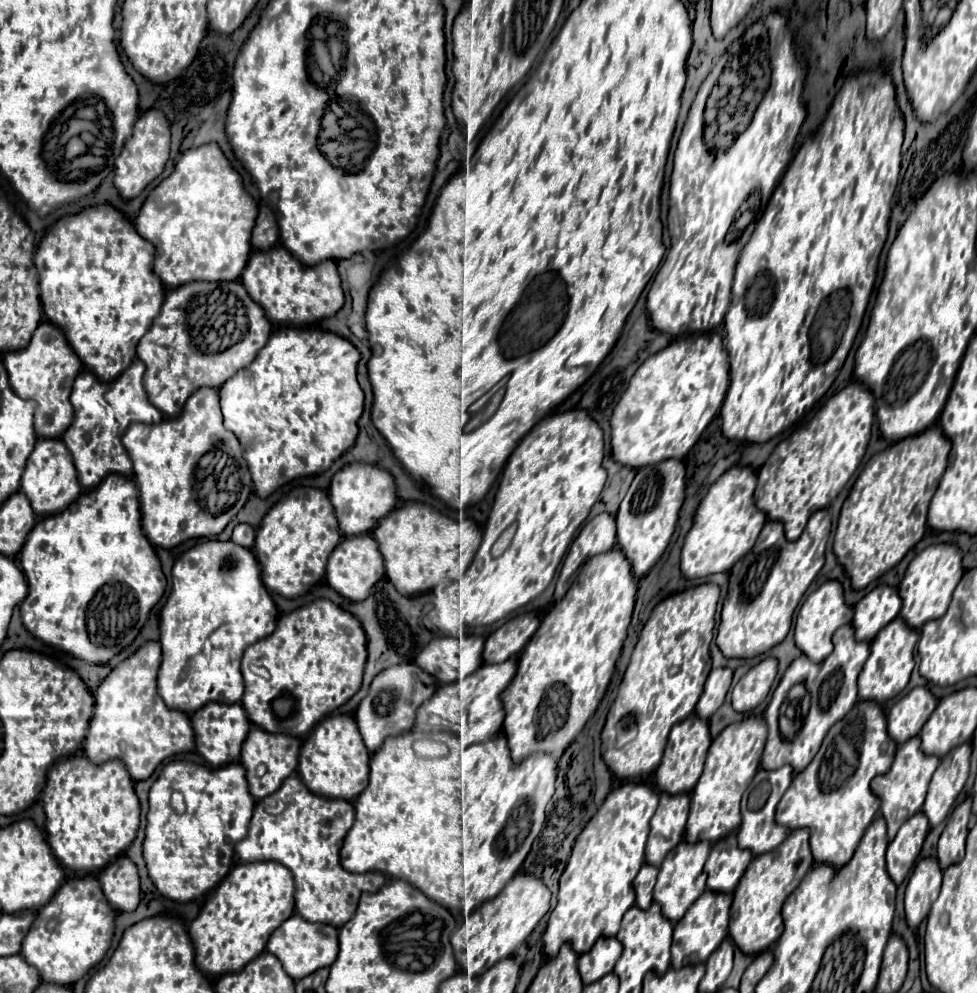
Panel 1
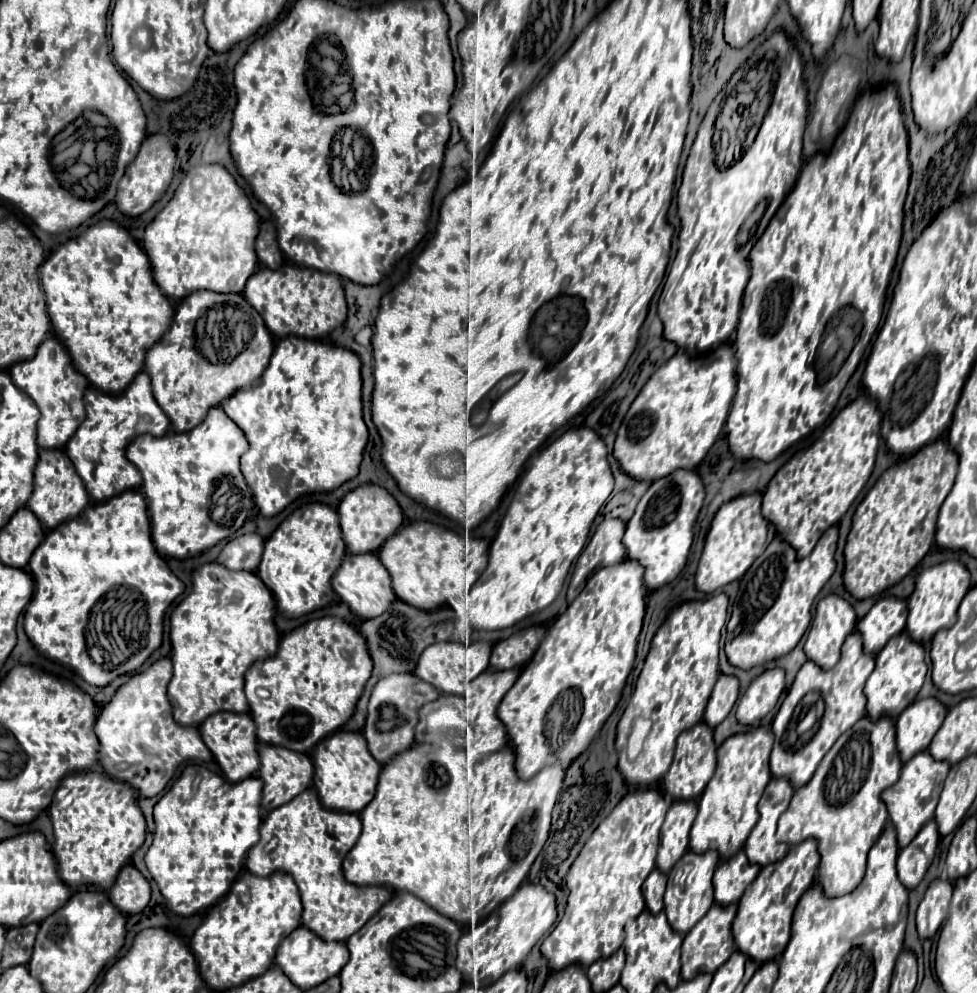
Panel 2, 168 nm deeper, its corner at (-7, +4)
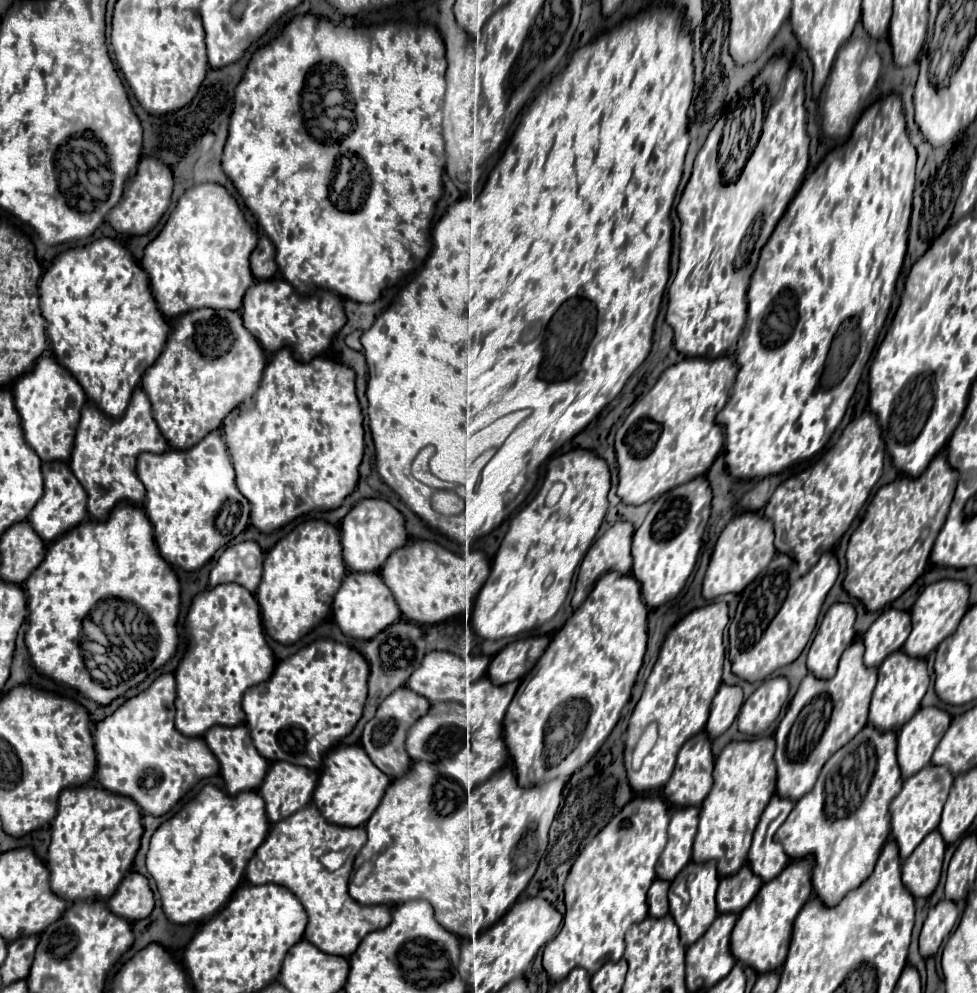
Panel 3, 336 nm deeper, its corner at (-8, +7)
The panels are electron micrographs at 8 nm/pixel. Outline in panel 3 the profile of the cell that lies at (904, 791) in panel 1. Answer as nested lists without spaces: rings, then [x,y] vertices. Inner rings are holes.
[[[926,766],[918,774],[904,780],[902,792],[892,800],[890,804],[890,816],[892,816],[892,836],[898,842],[900,858],[902,862],[914,852],[914,848],[924,840],[926,834],[934,832],[940,824],[940,814],[944,808],[944,802],[950,794],[950,786],[954,782],[954,776],[944,766]]]

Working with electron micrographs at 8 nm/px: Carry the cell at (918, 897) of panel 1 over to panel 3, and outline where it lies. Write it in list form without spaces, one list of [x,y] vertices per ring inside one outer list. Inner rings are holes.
[[[950,900],[938,902],[938,906],[928,912],[928,918],[926,918],[926,922],[922,926],[922,934],[920,934],[920,954],[922,954],[922,958],[930,958],[938,952],[942,942],[954,930],[958,916],[960,916],[958,906]]]

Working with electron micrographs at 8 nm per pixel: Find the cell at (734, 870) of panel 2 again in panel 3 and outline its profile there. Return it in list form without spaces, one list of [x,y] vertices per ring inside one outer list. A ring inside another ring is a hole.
[[[744,864],[736,876],[728,876],[720,880],[720,888],[716,894],[716,902],[720,914],[740,914],[762,888],[762,880],[752,874],[750,866]]]

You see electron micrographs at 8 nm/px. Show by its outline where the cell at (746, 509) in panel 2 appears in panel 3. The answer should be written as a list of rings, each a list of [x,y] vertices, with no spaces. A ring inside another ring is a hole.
[[[742,514],[728,522],[724,532],[720,534],[714,554],[710,558],[702,594],[706,600],[724,596],[724,594],[740,594],[772,560],[776,554],[774,548],[774,530],[772,522],[760,514]]]

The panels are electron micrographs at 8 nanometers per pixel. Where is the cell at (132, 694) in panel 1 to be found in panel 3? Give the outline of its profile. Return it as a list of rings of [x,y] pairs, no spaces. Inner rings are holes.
[[[162,674],[158,680],[154,680],[154,684],[138,694],[136,698],[130,698],[124,706],[120,706],[112,716],[104,718],[94,732],[94,746],[96,746],[96,760],[98,760],[98,768],[96,768],[96,780],[100,782],[100,786],[108,792],[116,792],[120,796],[128,796],[132,798],[144,814],[150,816],[164,816],[166,812],[170,812],[184,796],[188,790],[192,790],[202,778],[214,776],[220,770],[218,760],[214,758],[214,754],[210,752],[210,748],[206,746],[206,742],[202,738],[186,738],[182,736],[176,728],[174,728],[174,700],[176,700],[176,684],[174,684],[174,676],[172,674]],[[148,772],[158,772],[162,774],[160,780],[150,788],[140,788],[140,782],[148,776]]]

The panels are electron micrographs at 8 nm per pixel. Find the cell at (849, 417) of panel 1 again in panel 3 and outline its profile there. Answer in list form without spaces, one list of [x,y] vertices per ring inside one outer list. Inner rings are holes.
[[[862,414],[846,426],[834,448],[812,468],[788,478],[776,488],[764,508],[764,516],[774,526],[776,550],[790,556],[800,574],[808,572],[808,568],[846,534],[882,476],[882,462],[884,442],[878,420],[874,414]]]

